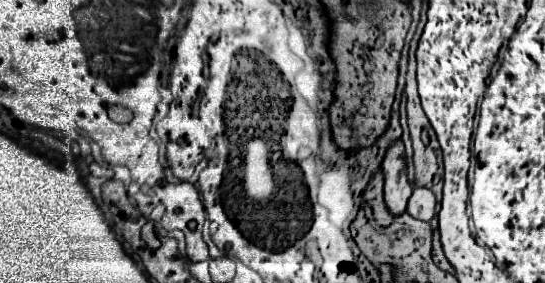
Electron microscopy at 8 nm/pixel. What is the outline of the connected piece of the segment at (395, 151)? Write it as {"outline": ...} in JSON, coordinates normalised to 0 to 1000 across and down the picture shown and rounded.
{"outline":[[[725,498],[699,576],[699,604],[706,611],[706,724],[721,767],[739,760],[747,710],[758,682],[758,661],[747,640],[743,562],[739,562],[739,505]]]}

